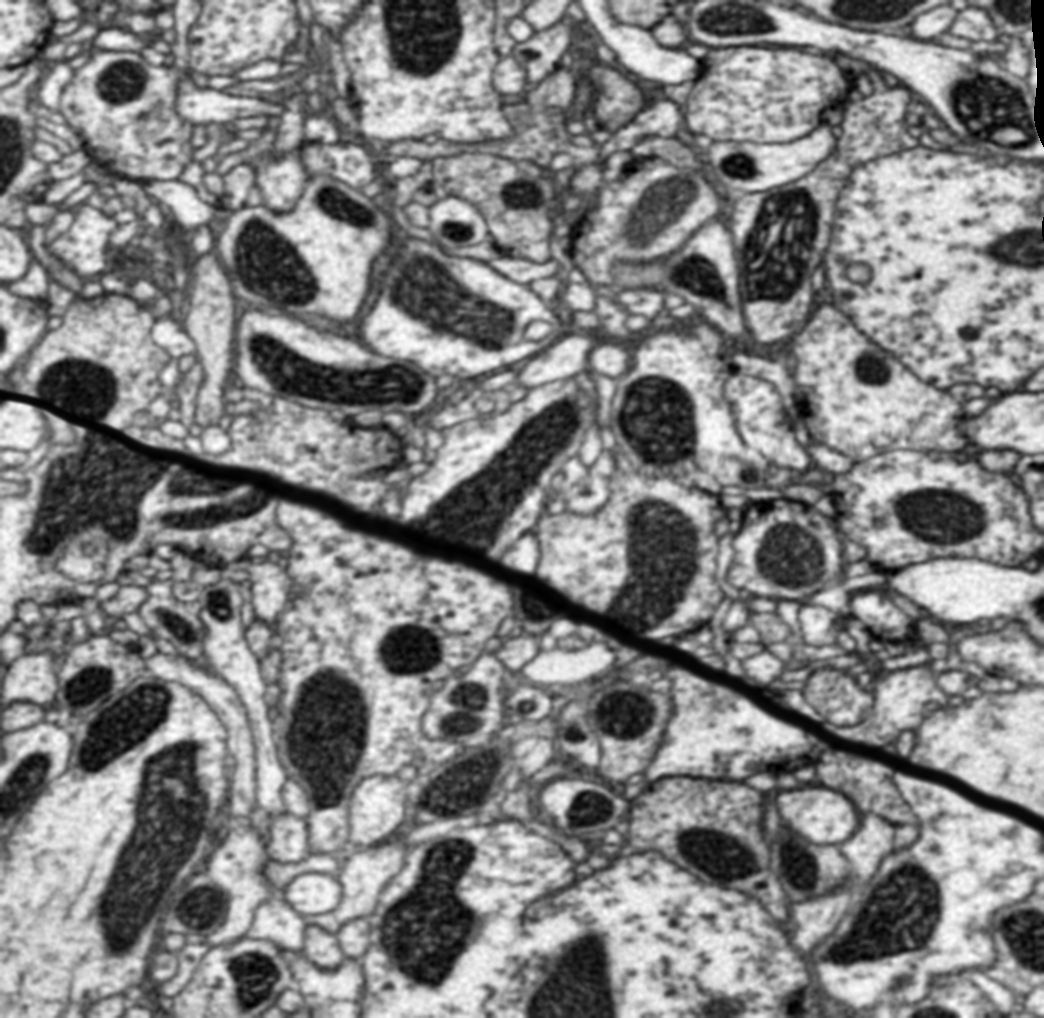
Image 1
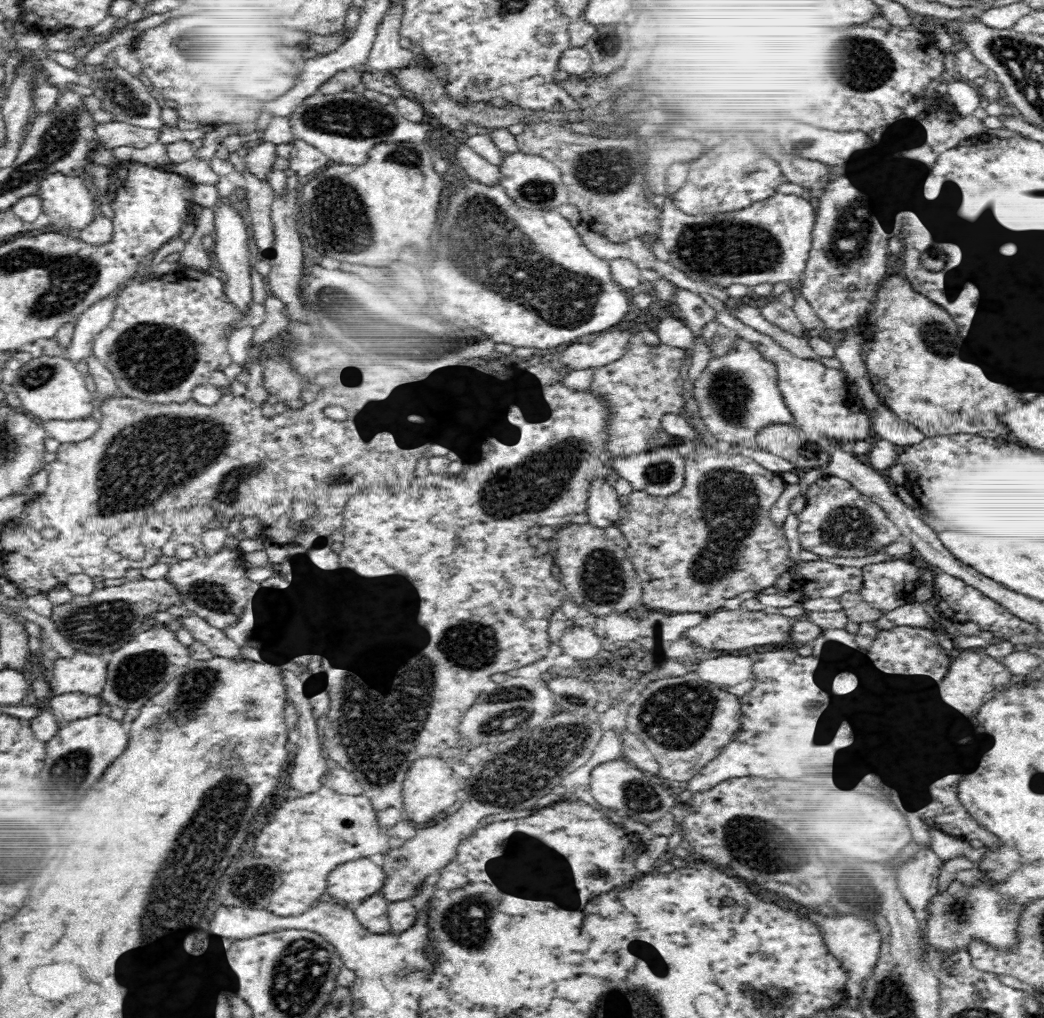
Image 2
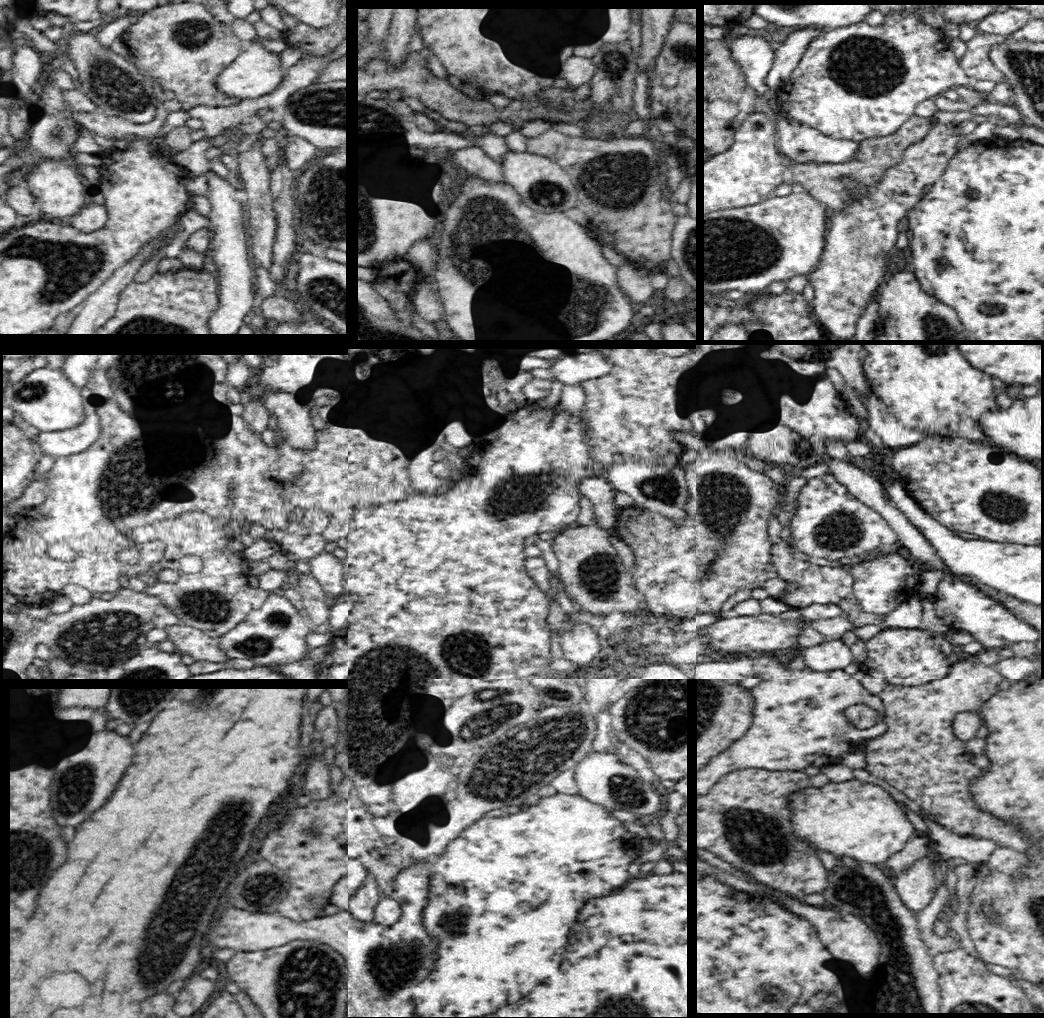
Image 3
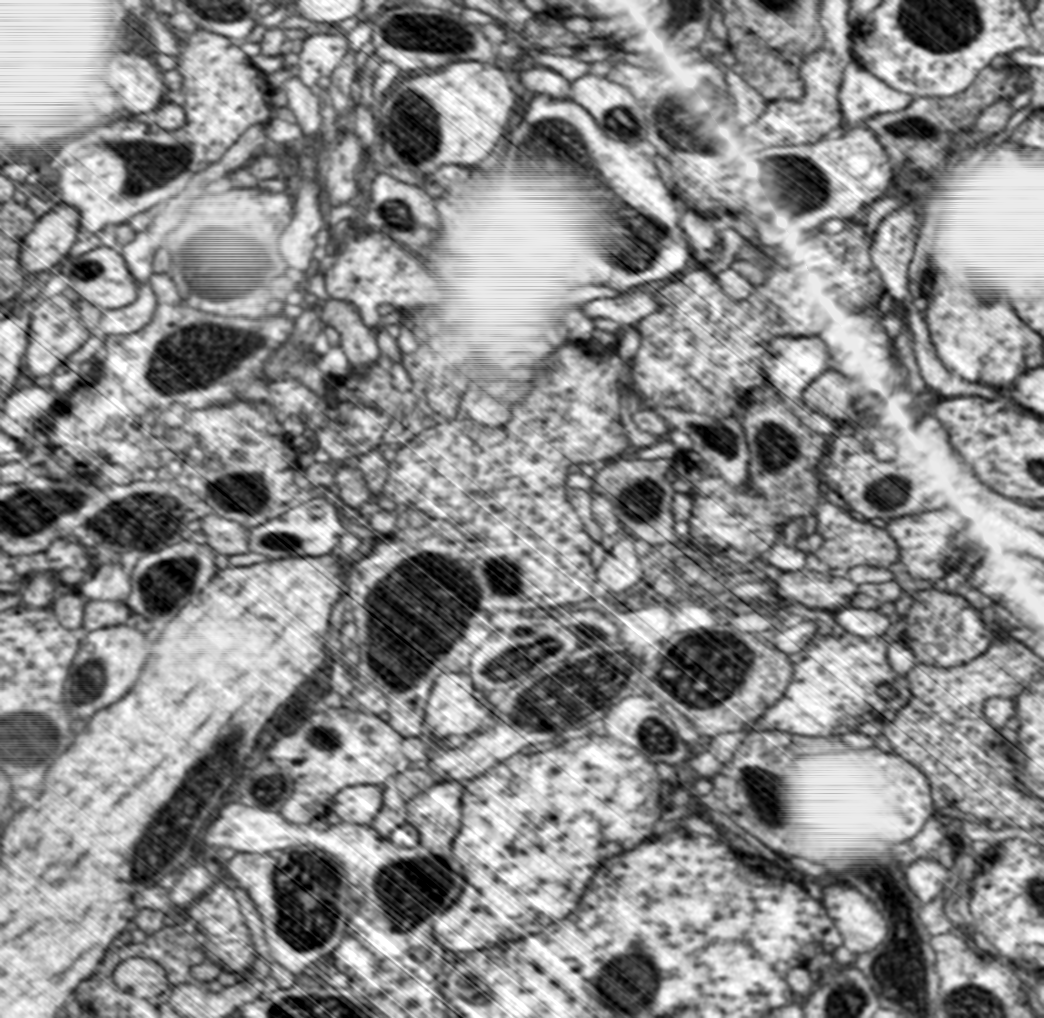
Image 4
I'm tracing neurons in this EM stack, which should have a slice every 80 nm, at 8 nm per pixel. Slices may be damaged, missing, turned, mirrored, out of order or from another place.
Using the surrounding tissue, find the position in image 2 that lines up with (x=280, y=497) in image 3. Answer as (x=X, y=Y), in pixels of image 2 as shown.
(x=277, y=482)

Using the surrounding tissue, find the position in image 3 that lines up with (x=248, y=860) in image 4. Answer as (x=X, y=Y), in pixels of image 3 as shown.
(x=247, y=960)

